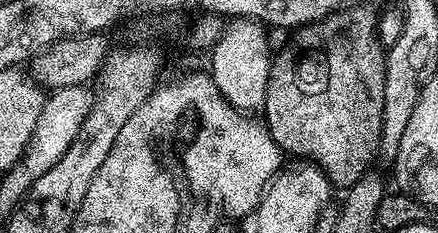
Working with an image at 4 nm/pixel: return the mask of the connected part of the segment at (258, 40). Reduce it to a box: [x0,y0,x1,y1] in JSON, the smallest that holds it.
[208,18,271,112]

